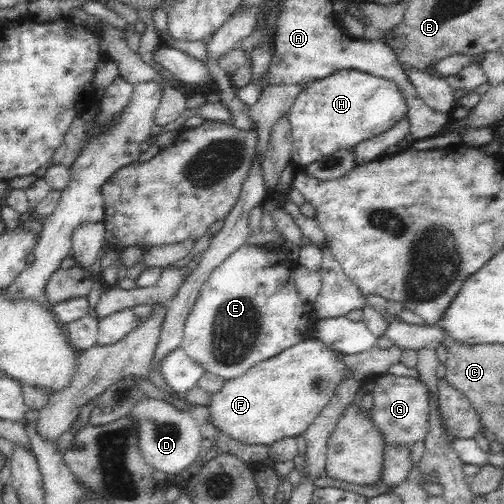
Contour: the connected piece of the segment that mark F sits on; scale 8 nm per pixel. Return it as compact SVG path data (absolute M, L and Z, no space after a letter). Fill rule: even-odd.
M310 338L290 346L276 356L260 362L254 368L248 370L244 376L238 376L234 380L225 381L222 390L218 394L212 394L208 408L210 418L218 430L230 435L245 444L258 444L270 447L281 438L295 437L303 432L314 422L322 408L328 406L336 390L344 380L350 380L356 376L356 370L346 365L342 355L337 350L326 346L316 338Z

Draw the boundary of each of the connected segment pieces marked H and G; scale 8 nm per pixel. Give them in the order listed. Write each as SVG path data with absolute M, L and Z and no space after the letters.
M343 68L320 80L310 81L301 86L292 106L287 112L287 121L291 126L292 165L304 167L338 150L353 148L355 144L378 136L400 120L407 118L408 101L402 95L400 86L390 79L380 78L356 69Z
M385 374L376 380L371 395L373 404L369 419L382 435L385 447L406 447L411 450L416 442L424 443L430 430L430 399L422 380Z

